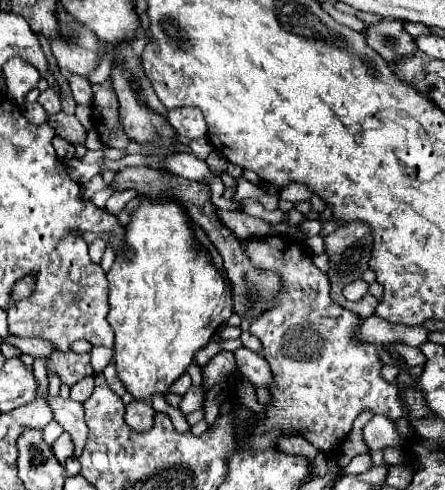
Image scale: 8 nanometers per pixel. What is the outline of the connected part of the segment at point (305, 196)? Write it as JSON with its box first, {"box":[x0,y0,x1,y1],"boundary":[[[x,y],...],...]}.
{"box":[279,182,311,202],"boundary":[[[291,182],[279,192],[279,196],[283,200],[289,200],[289,202],[299,202],[299,200],[309,200],[311,198],[311,190],[307,186],[303,186],[303,184]]]}

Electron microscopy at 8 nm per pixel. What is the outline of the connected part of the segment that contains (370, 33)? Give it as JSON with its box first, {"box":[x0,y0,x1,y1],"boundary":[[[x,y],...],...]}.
{"box":[363,20,417,64],"boundary":[[[381,20],[369,24],[363,32],[367,46],[371,46],[387,64],[395,64],[399,58],[413,56],[417,52],[413,36],[405,34],[401,20]]]}

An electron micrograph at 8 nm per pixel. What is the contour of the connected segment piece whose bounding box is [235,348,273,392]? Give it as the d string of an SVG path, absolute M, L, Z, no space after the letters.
M239 348L235 352L235 358L237 358L237 366L239 366L241 374L245 374L255 386L261 386L261 388L271 392L273 374L269 370L267 360L261 354L255 354L255 352L247 350L247 348Z

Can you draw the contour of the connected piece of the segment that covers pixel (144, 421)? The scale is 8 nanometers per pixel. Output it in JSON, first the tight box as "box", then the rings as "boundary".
{"box":[125,402,155,432],"boundary":[[[131,402],[125,412],[125,422],[135,432],[147,432],[149,426],[153,426],[155,422],[155,410],[147,402]]]}

